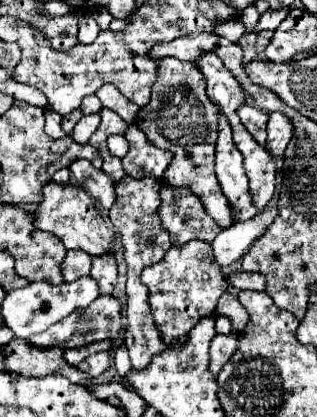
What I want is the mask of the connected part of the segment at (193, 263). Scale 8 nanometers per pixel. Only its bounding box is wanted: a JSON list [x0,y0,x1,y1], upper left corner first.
[142,241,226,343]

